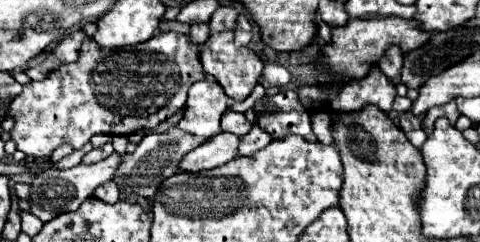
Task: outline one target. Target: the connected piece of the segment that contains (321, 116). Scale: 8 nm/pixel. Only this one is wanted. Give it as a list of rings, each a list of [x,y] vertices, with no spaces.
[[[323,109],[311,111],[311,121],[313,121],[313,131],[317,133],[319,143],[331,145],[333,143],[333,135],[331,135],[331,117],[329,117],[329,113],[323,111]]]

